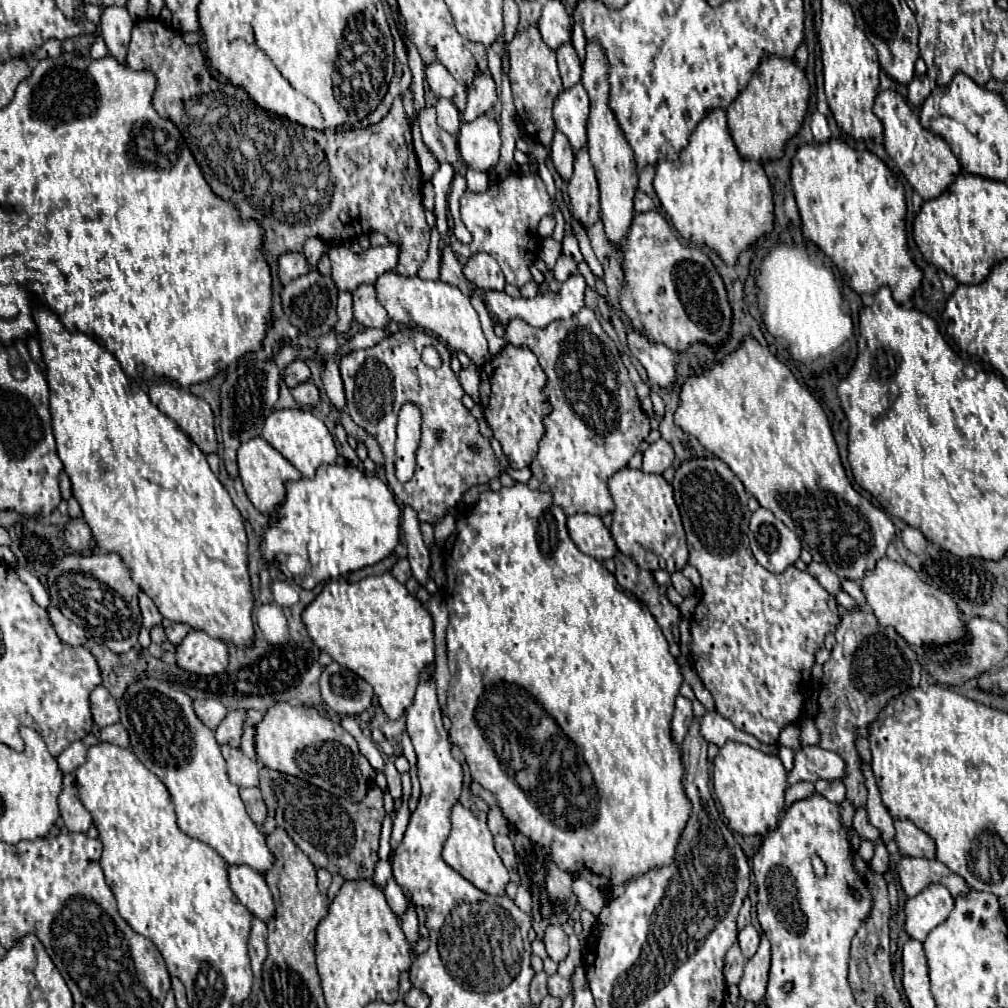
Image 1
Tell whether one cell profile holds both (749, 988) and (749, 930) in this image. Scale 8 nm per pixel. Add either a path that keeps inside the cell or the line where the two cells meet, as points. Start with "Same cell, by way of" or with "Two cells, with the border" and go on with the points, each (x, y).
Two cells, with the border (747, 960), (751, 959), (756, 954), (756, 951), (759, 947), (761, 932)

